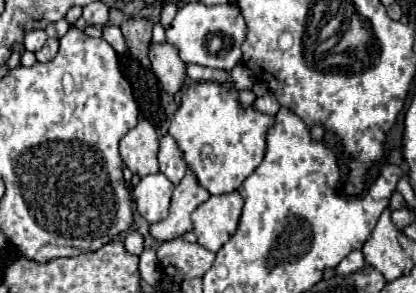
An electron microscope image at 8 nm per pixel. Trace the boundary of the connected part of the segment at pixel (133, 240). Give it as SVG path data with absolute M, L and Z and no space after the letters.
M132 231L128 237L126 237L126 249L134 255L140 255L142 249L144 249L144 237L138 233L138 231Z

